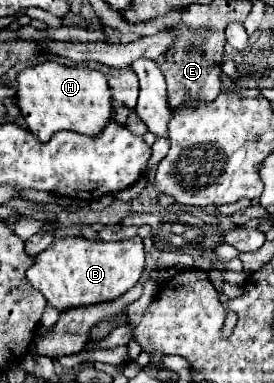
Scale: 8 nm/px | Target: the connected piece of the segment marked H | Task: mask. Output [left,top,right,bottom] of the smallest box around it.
[18,63,112,141]

